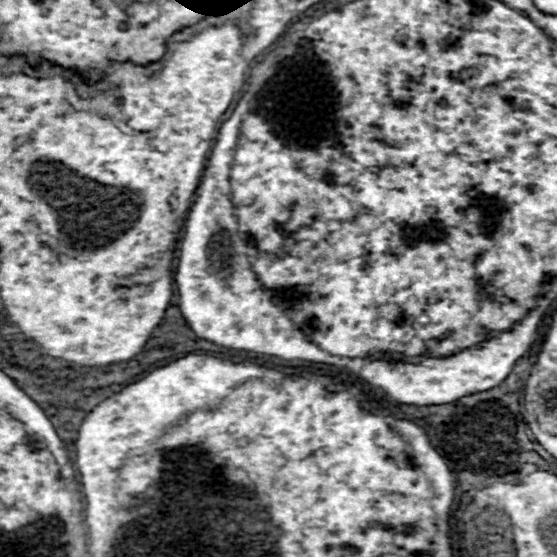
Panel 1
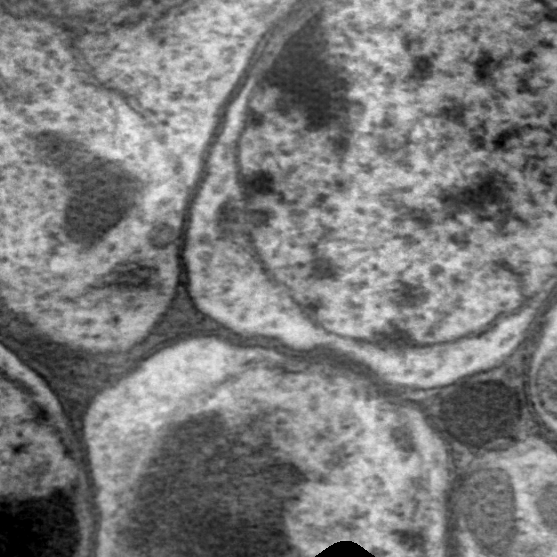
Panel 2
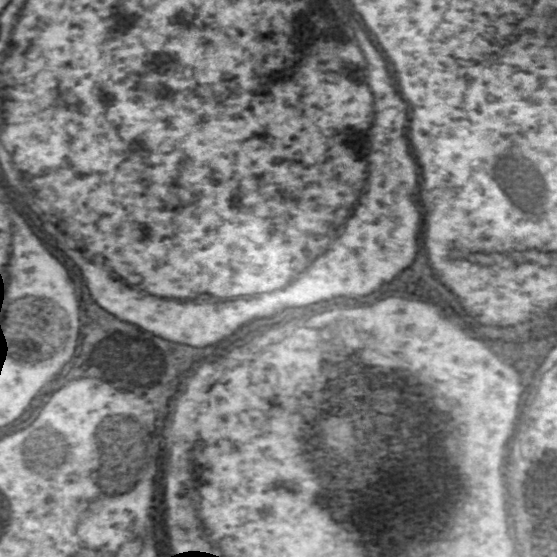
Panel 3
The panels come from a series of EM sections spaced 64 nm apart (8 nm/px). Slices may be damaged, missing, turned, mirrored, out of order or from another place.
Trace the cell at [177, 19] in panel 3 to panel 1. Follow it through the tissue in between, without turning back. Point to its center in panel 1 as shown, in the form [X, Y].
[406, 176]

